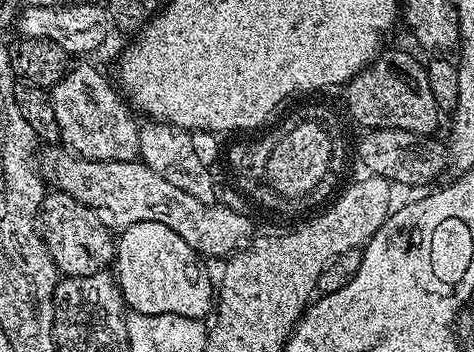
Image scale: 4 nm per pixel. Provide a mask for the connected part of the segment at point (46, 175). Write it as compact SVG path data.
M49 147L39 157L39 172L46 184L56 192L71 195L79 203L96 209L114 230L120 231L135 223L163 223L171 227L202 258L228 258L233 250L250 240L247 222L227 206L201 203L199 197L187 195L183 187L167 183L163 175L155 175L151 167L136 161L86 161L68 148Z

